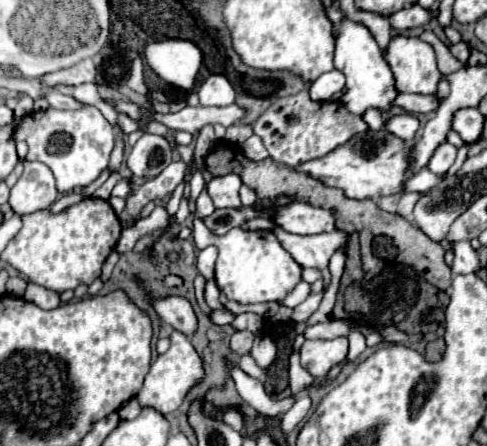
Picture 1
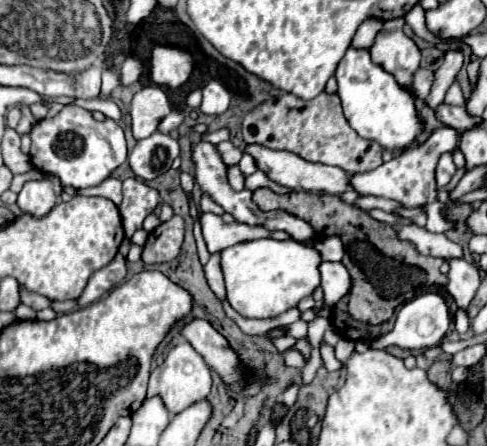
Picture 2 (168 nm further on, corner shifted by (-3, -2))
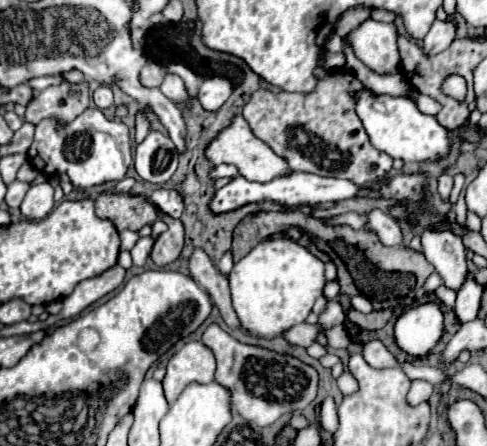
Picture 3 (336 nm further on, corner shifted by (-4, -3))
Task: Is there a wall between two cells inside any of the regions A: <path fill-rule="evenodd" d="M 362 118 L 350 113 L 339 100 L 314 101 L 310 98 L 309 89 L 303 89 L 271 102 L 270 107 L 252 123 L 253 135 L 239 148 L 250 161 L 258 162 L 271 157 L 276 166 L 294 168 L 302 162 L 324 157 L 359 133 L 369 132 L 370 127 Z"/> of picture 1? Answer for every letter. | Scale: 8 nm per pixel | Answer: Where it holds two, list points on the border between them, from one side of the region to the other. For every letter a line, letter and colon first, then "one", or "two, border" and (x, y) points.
A: two, border (253, 134), (261, 140), (269, 156)

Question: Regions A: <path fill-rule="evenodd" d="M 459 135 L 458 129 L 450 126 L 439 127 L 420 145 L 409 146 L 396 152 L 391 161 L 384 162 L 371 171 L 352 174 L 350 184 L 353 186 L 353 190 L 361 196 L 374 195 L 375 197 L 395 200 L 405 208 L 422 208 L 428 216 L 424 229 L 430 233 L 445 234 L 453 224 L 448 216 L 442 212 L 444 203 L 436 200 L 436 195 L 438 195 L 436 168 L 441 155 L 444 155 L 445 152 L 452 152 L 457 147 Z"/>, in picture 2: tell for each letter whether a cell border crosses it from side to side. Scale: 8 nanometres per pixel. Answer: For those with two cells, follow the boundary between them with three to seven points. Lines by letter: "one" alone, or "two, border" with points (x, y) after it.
A: one

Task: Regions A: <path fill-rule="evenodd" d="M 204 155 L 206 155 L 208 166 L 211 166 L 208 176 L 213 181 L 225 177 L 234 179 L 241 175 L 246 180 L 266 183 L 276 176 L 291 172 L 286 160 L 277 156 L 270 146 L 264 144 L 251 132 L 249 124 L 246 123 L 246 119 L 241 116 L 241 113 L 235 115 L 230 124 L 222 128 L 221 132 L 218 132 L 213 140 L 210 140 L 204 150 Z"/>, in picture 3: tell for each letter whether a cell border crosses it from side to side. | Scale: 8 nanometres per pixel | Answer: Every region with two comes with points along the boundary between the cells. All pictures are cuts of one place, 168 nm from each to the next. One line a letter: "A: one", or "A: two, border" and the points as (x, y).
A: two, border (211, 166), (223, 162), (232, 163), (237, 168), (239, 174)

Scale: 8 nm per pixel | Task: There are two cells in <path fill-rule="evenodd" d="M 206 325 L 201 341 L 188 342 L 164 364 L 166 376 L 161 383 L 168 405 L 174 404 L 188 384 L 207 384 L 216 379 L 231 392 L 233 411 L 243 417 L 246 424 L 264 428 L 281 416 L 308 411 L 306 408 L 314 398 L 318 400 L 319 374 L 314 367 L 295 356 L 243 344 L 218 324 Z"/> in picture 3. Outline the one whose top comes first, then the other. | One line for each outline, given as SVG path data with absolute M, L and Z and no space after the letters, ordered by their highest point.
M218 324L206 325L201 341L217 359L216 382L231 392L233 411L243 417L246 424L270 427L281 416L308 411L306 408L314 402L314 398L318 400L319 374L314 367L295 356L243 344Z
M202 341L188 342L165 362L163 390L168 405L174 404L188 384L207 384L215 379L217 359Z

